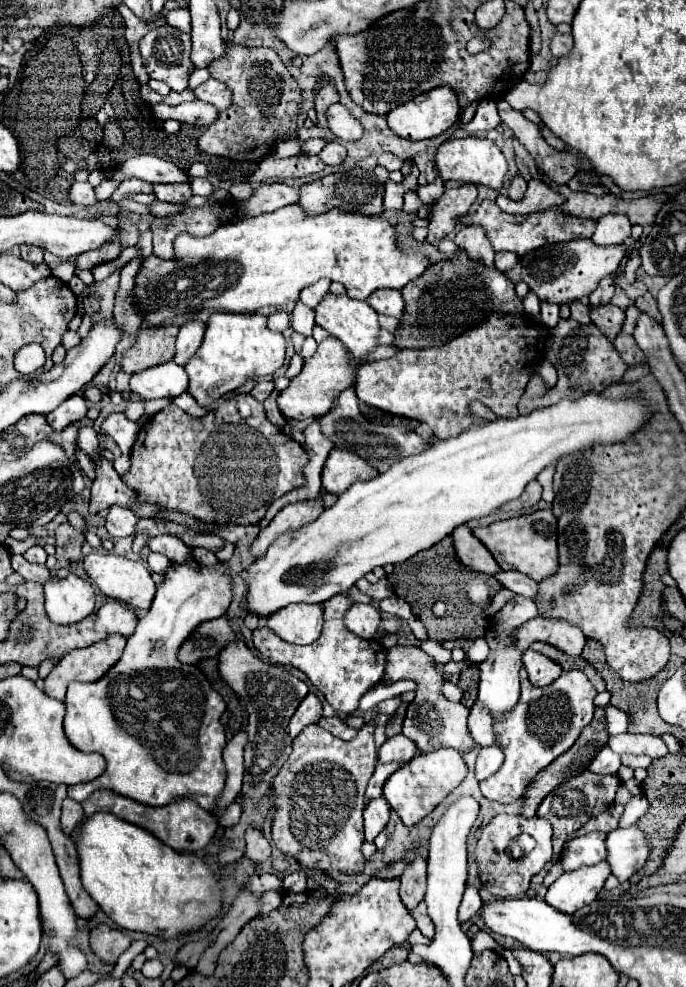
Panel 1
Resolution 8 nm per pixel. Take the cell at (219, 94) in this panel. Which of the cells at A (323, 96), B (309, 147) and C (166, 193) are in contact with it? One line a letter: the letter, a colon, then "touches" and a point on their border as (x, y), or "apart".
A: apart
B: apart
C: apart

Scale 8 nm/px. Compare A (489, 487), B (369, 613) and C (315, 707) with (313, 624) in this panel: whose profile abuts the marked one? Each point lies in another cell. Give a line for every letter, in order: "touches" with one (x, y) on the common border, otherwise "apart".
A: touches (296, 602)
B: apart
C: apart

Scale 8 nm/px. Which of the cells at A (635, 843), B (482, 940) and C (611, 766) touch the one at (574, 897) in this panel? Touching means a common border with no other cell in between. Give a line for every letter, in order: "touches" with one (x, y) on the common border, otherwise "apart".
A: touches (609, 866)
B: apart
C: apart

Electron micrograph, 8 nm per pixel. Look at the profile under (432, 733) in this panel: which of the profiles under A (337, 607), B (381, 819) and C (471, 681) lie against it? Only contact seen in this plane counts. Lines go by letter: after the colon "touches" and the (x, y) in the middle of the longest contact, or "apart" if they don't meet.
A: touches (385, 665)
B: apart
C: touches (464, 705)

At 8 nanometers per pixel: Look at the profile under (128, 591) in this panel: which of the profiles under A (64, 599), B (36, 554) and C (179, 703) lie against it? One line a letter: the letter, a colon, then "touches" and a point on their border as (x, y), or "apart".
A: touches (90, 581)
B: apart
C: touches (153, 599)

